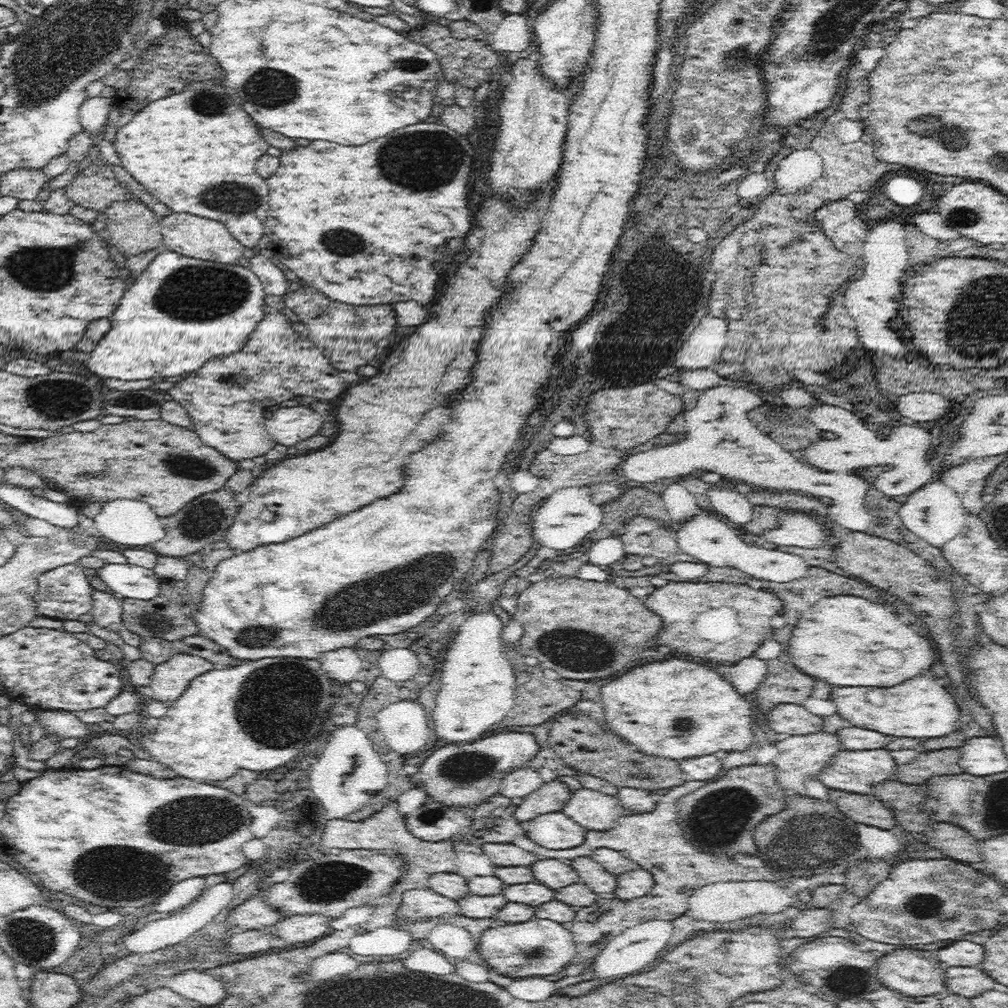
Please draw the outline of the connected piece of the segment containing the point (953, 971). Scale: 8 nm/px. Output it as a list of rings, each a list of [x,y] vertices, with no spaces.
[[[946,967],[946,984],[954,994],[960,994],[966,998],[972,998],[992,990],[994,988],[994,980],[976,968],[968,967]]]

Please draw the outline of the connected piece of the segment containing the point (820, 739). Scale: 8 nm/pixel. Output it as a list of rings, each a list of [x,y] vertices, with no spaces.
[[[823,730],[814,734],[804,734],[798,736],[789,735],[785,740],[781,738],[775,742],[778,754],[772,758],[772,764],[775,768],[775,775],[778,784],[783,788],[790,788],[795,793],[805,794],[804,780],[808,778],[816,779],[824,764],[838,754],[840,750],[840,740],[837,734],[826,734]]]

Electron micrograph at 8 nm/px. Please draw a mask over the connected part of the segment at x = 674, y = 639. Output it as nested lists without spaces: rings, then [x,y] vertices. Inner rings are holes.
[[[670,582],[654,590],[644,602],[650,610],[660,614],[664,628],[658,634],[660,644],[668,644],[678,654],[692,656],[698,660],[714,662],[740,662],[744,656],[752,656],[756,648],[772,636],[770,618],[780,614],[782,602],[770,592],[754,590],[746,584],[728,582]],[[710,640],[710,642],[692,642]],[[732,640],[732,642],[718,642]]]

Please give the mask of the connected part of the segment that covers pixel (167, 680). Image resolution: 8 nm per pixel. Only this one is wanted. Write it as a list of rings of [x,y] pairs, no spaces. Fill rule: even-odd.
[[[177,652],[166,662],[155,665],[149,684],[154,700],[172,704],[180,698],[192,679],[212,669],[212,662],[202,657]]]

